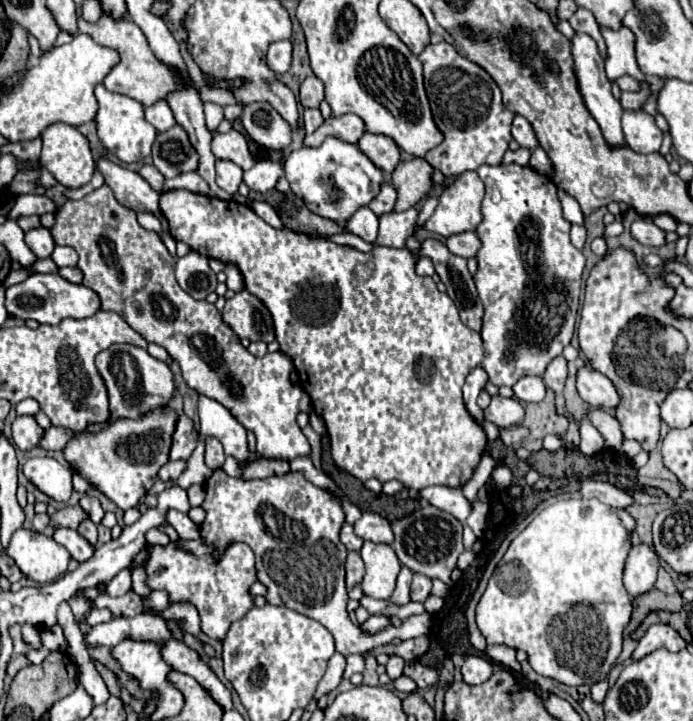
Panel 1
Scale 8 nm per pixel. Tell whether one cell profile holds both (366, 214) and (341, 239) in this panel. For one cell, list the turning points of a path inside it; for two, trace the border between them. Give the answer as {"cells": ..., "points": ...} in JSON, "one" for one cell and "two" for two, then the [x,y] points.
{"cells":"two","points":[[346,229],[350,233],[354,233],[354,235],[361,237],[362,239],[364,239],[364,241],[371,243],[373,246]]}

